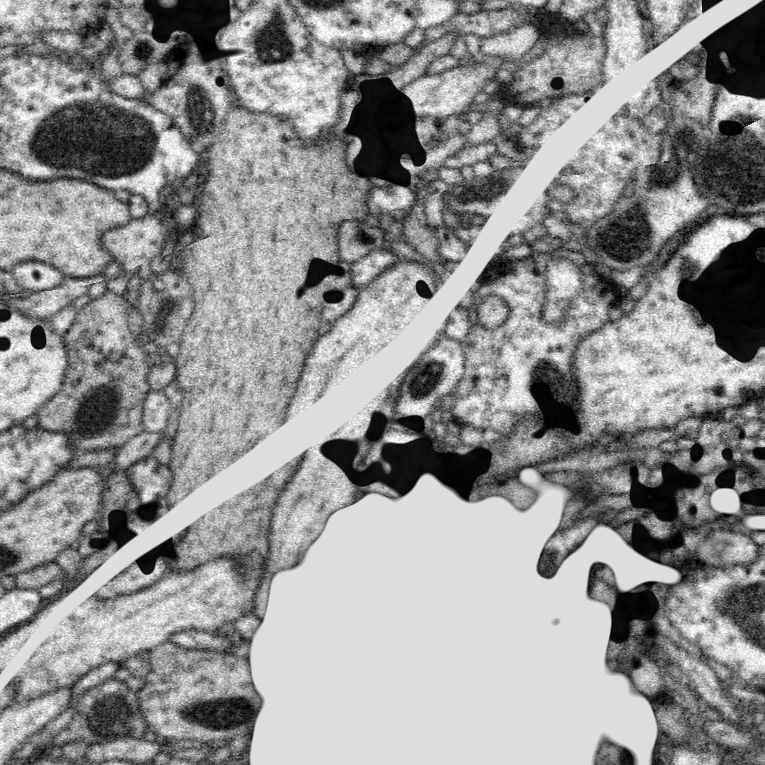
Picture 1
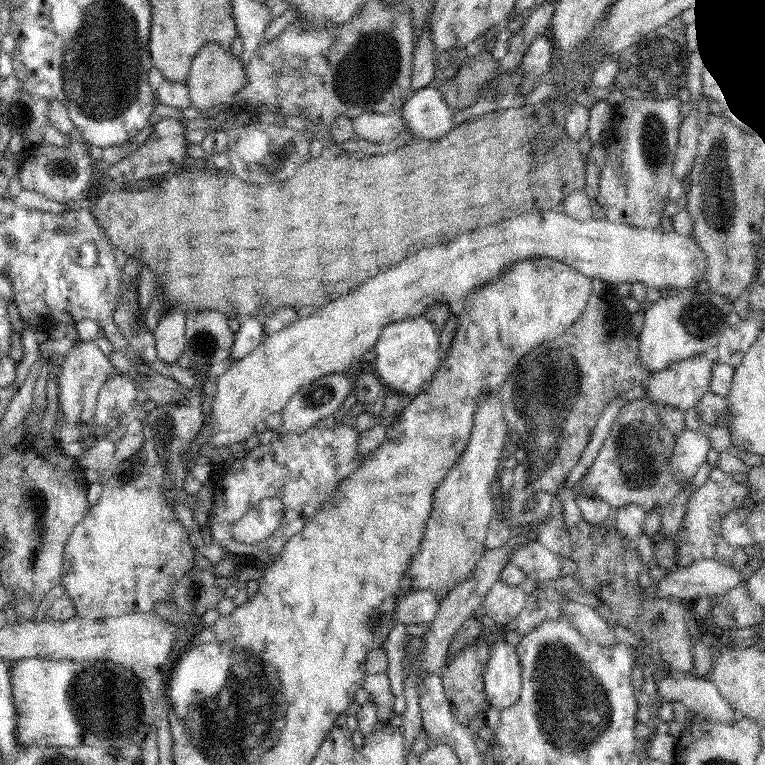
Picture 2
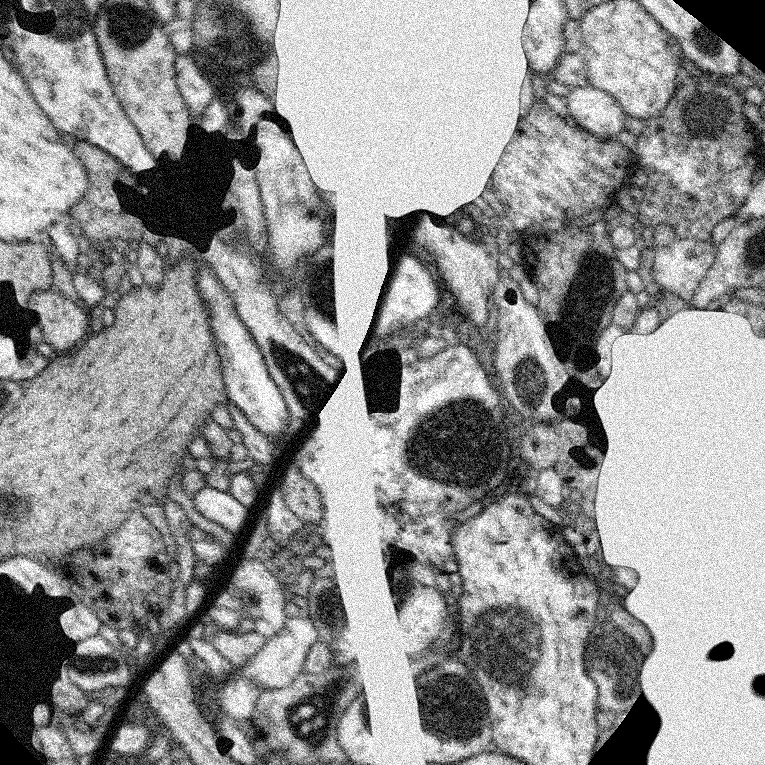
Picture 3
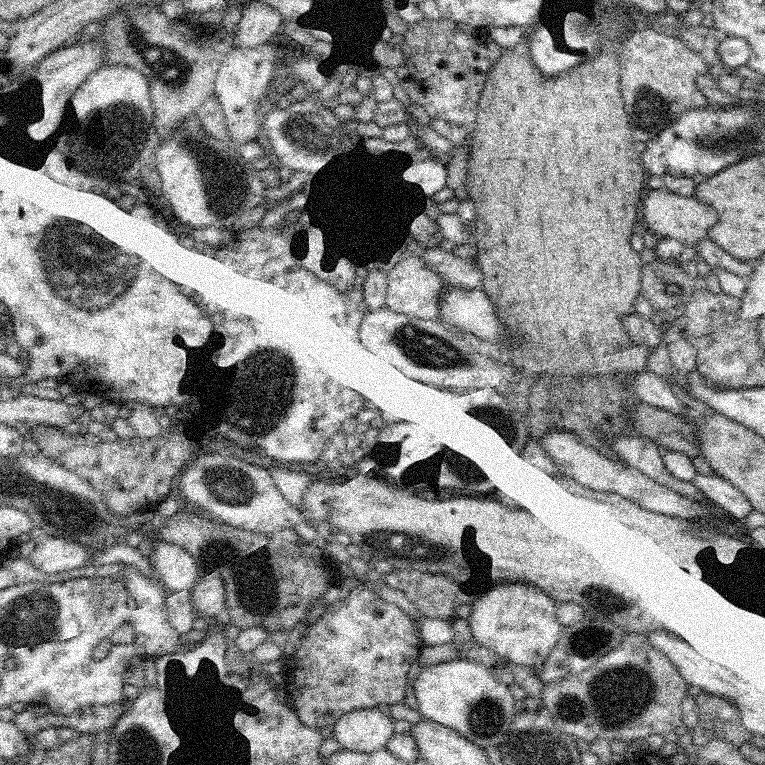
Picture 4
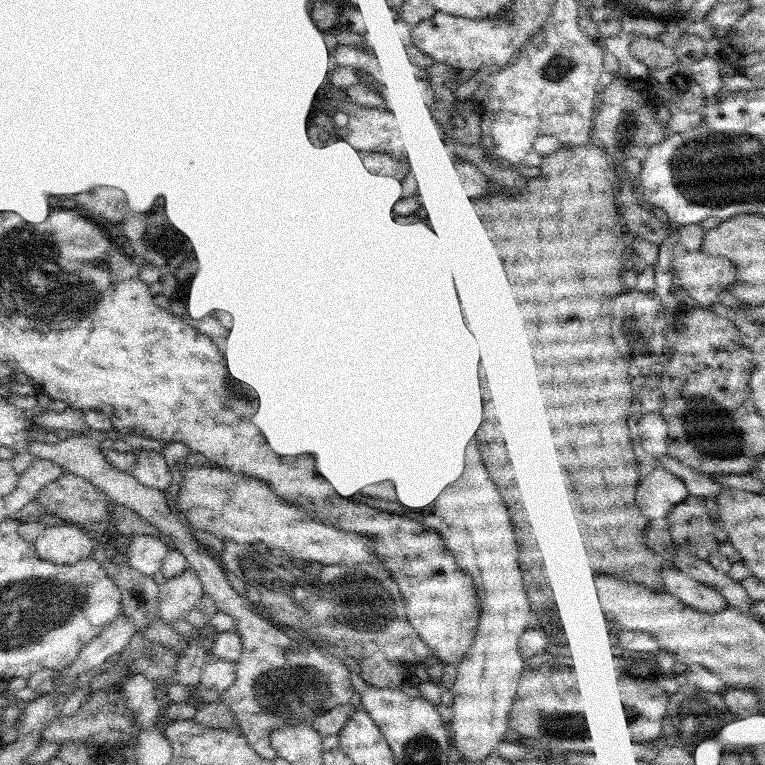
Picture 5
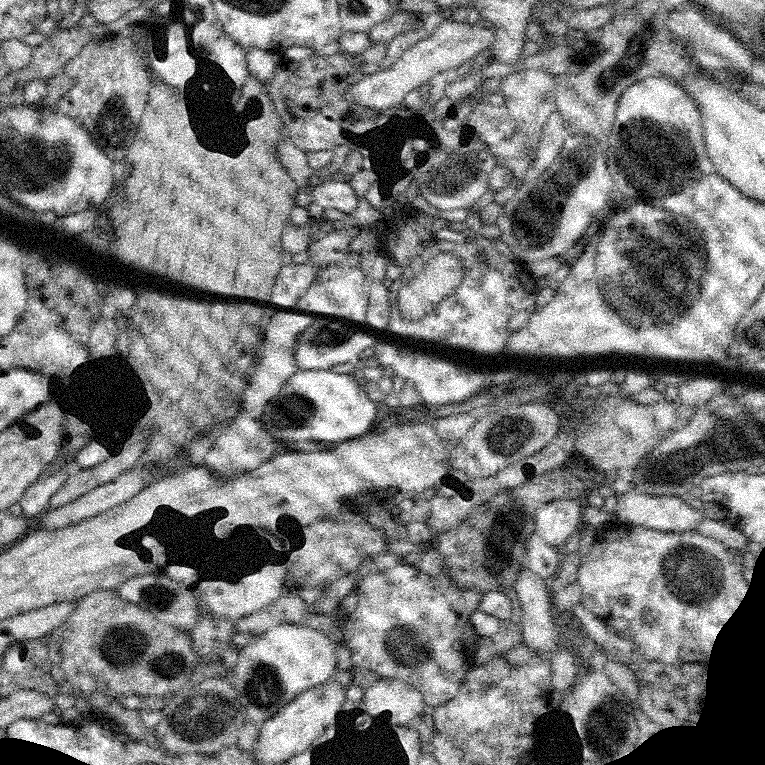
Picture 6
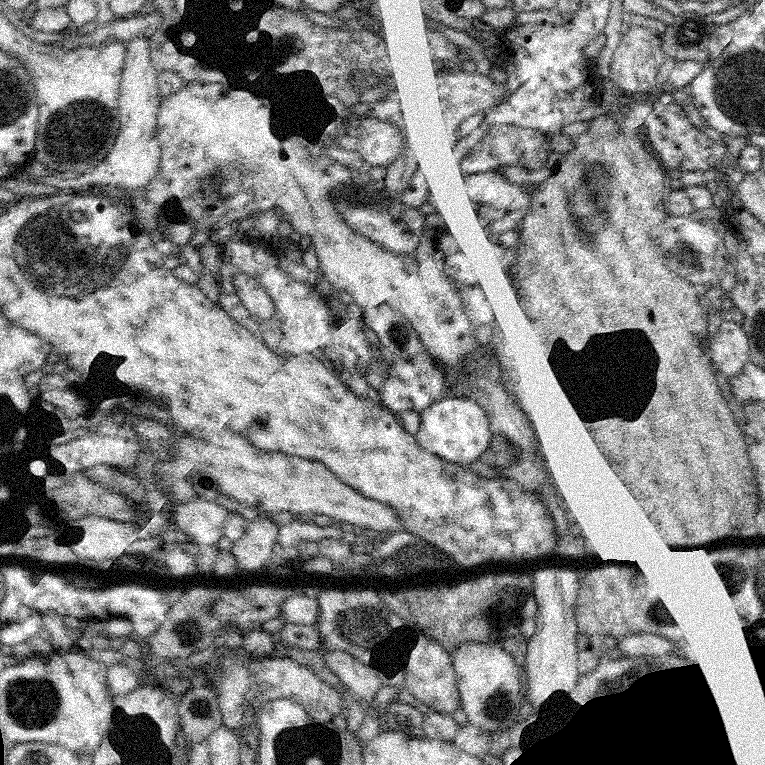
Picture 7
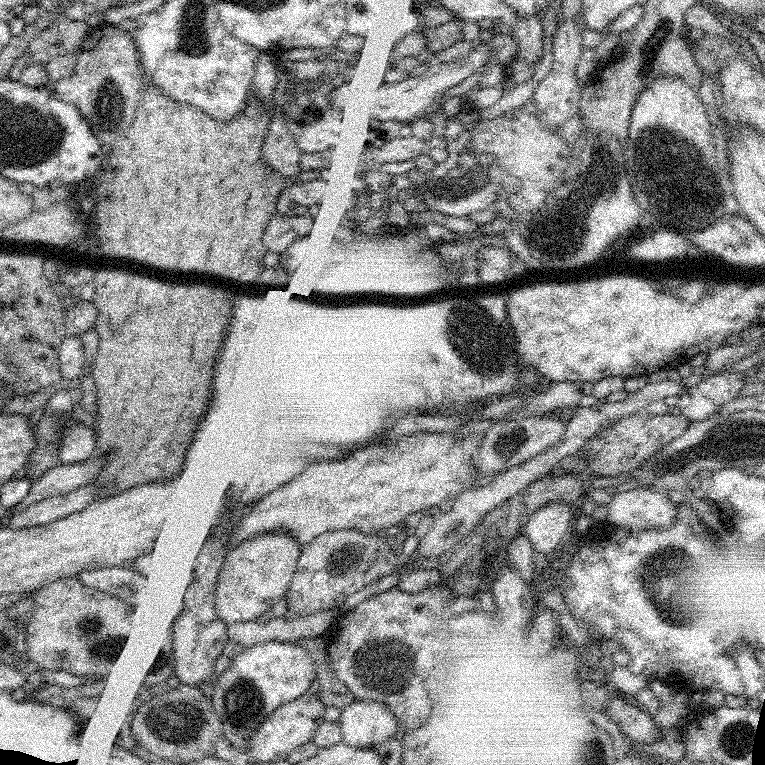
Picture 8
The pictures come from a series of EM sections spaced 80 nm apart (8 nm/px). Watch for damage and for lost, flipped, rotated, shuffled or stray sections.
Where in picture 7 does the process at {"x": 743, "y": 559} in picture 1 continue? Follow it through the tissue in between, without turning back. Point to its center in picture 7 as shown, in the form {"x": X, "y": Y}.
{"x": 96, "y": 539}

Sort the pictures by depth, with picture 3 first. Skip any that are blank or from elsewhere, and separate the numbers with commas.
3, 4, 6, 8, 1, 5, 2, 7

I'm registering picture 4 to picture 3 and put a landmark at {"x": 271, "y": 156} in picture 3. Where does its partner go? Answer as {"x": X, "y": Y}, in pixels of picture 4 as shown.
{"x": 613, "y": 477}

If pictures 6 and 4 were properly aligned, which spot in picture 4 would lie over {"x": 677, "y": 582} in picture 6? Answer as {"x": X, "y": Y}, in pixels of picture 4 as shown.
{"x": 49, "y": 628}

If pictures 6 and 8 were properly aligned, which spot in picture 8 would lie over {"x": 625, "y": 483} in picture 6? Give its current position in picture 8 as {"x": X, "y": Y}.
{"x": 621, "y": 485}

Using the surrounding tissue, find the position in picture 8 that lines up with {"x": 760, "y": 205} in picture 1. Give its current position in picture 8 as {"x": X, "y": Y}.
{"x": 700, "y": 218}

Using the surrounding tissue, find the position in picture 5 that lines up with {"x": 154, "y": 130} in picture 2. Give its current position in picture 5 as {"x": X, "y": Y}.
{"x": 665, "y": 216}

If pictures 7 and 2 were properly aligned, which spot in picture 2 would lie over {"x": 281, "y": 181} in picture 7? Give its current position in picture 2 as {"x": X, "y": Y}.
{"x": 154, "y": 490}

